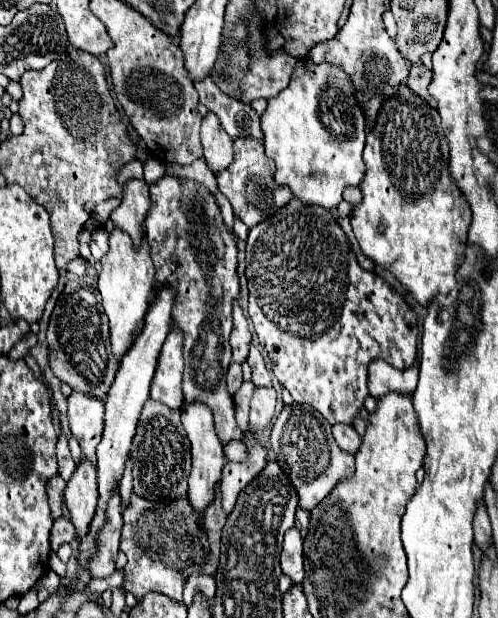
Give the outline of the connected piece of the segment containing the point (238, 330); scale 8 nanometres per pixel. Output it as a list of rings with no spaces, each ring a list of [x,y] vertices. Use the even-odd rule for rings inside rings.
[[[233,303],[233,331],[229,337],[229,343],[233,347],[233,361],[243,363],[247,353],[249,353],[249,343],[251,343],[251,331],[249,331],[249,323],[239,307],[239,303]]]

